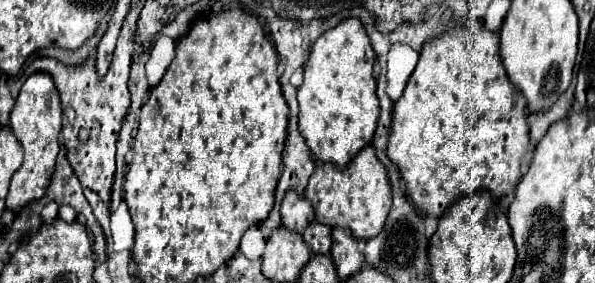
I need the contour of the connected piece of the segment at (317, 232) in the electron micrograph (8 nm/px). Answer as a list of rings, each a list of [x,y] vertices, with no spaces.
[[[312,222],[308,230],[302,234],[304,242],[312,250],[312,254],[328,254],[330,252],[330,240],[332,240],[332,230],[322,226],[320,222]]]

